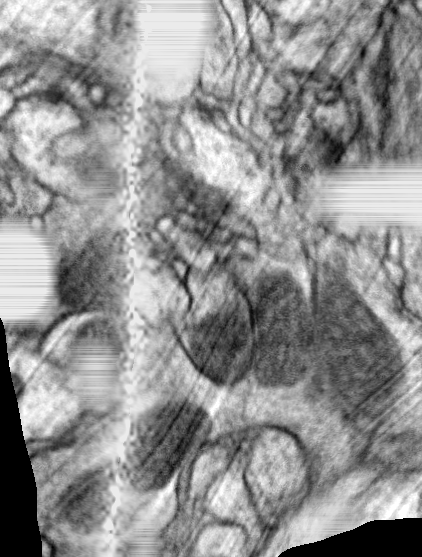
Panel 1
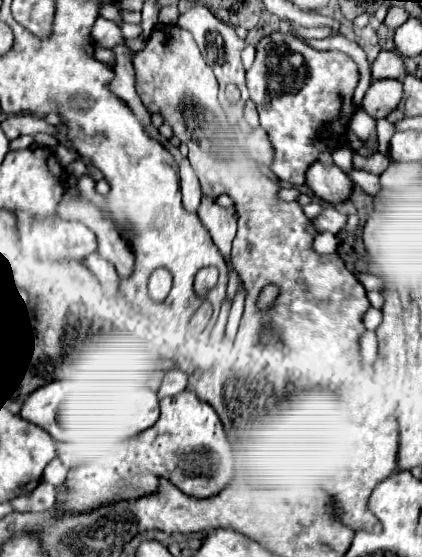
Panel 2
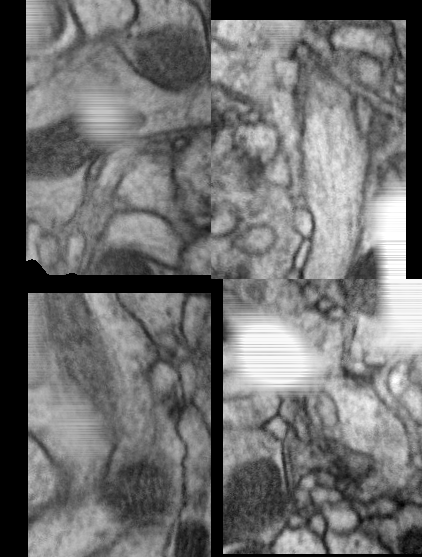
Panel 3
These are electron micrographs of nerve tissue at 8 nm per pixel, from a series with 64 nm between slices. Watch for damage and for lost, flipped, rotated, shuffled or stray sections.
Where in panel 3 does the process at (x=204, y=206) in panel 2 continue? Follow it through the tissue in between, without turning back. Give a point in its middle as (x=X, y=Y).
(x=398, y=380)

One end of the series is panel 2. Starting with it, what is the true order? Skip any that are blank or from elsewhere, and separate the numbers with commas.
2, 3, 1

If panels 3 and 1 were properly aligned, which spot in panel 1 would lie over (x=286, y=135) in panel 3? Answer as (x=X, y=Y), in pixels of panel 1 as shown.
(x=368, y=108)

